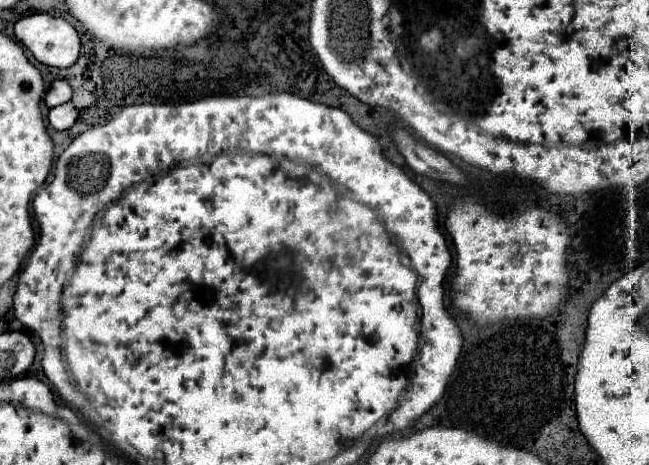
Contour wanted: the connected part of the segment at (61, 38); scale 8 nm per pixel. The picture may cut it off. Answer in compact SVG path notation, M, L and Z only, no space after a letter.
M49 13L19 19L15 23L15 37L33 53L39 63L51 67L71 67L81 51L75 27Z

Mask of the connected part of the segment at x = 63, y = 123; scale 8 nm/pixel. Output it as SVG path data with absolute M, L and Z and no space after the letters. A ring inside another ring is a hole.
M63 103L49 111L49 123L57 131L69 129L75 123L75 119L77 119L77 109L73 103Z

